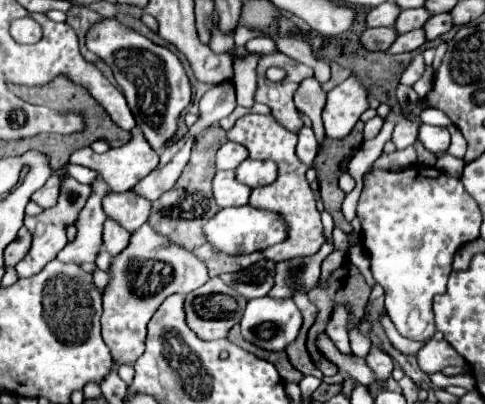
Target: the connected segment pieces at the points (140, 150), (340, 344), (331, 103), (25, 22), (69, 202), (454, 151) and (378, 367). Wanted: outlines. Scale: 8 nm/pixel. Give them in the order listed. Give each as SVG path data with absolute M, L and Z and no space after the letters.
M132 128L130 134L132 134L132 138L130 138L124 146L112 148L112 150L108 150L106 154L98 154L89 146L80 148L80 150L74 150L72 156L69 158L69 162L88 166L88 168L92 168L92 170L98 170L98 172L104 176L104 180L106 180L106 184L110 186L110 190L114 190L114 192L130 190L130 188L136 186L144 176L148 176L148 174L156 168L156 164L158 164L158 154L150 148L148 140L144 140L144 134L140 132L140 128Z
M340 306L336 308L336 312L334 312L334 316L332 316L330 324L328 324L328 336L334 340L336 348L342 354L346 354L346 356L352 354L350 342L348 342L348 330L346 330L346 312Z
M348 78L332 88L326 96L326 106L322 110L326 136L332 140L346 138L366 108L368 92L360 86L356 78Z
M26 17L12 22L10 34L17 42L34 44L41 40L43 31L37 22Z
M64 176L64 180L60 180L60 194L58 194L58 202L52 208L46 208L42 214L34 216L34 218L26 218L24 226L30 230L32 234L32 248L28 252L28 256L16 266L18 278L30 278L34 274L38 274L50 260L56 258L56 254L66 246L66 228L74 226L78 220L80 210L84 208L86 200L90 196L90 186L88 184L80 184L78 180L74 180L72 176Z
M448 126L448 132L452 134L452 144L450 144L450 148L446 150L446 154L450 154L450 156L456 156L456 158L462 158L464 156L464 152L466 152L466 140L464 140L464 136L460 134L460 130L456 128L456 126Z
M372 344L370 354L366 356L366 364L368 364L368 368L374 372L376 384L378 384L380 388L384 388L384 386L386 386L386 380L388 380L390 374L392 374L392 368L394 368L394 362L392 362L390 354L384 352L384 350L380 350L376 344Z

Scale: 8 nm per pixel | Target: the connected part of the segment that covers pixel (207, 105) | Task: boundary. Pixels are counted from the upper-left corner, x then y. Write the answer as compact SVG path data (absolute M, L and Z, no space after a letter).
M224 82L212 86L200 100L200 120L190 128L192 136L198 136L208 126L216 124L216 118L226 118L236 108L234 98L234 84Z

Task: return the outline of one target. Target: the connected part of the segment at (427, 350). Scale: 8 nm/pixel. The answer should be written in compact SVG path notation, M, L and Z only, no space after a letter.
M432 338L428 344L424 344L424 348L416 354L416 360L420 370L426 374L440 372L446 366L466 364L466 360L446 340L438 340L438 338Z

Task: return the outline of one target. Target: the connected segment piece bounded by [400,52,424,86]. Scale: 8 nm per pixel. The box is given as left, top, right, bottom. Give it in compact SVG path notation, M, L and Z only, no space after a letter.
M418 52L418 54L412 58L412 62L406 66L406 70L402 72L400 82L402 82L402 84L412 86L412 84L420 78L420 74L422 74L422 72L424 72L424 58L422 58L422 54Z

